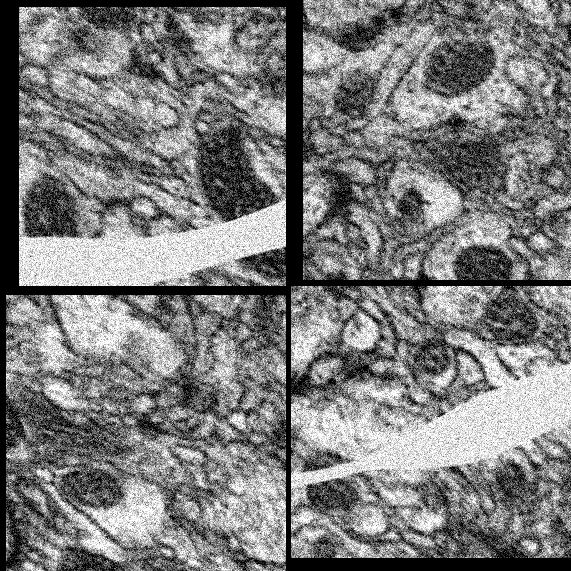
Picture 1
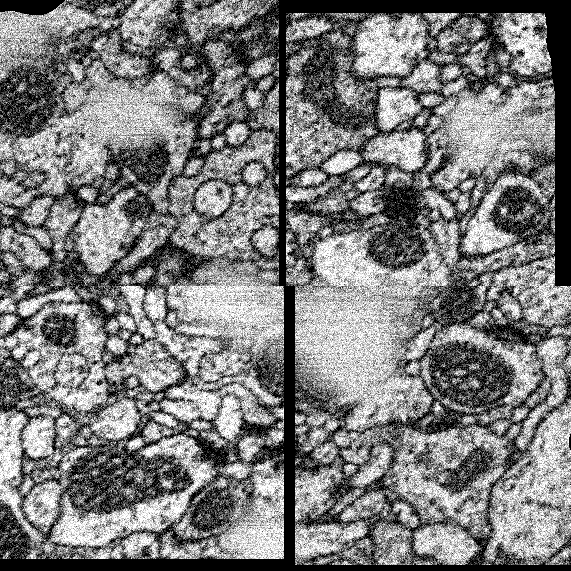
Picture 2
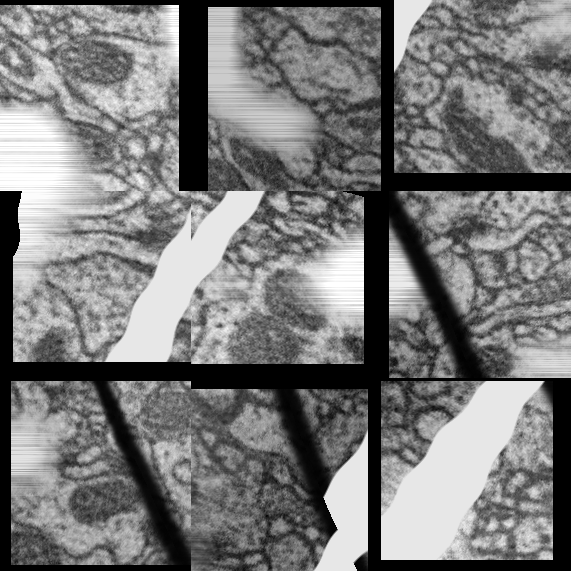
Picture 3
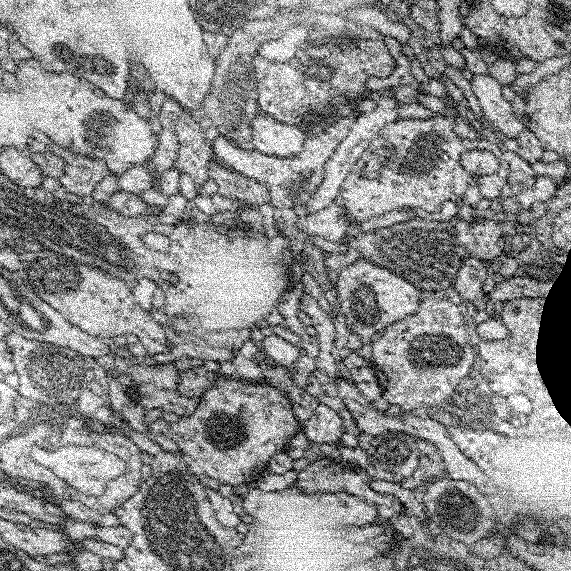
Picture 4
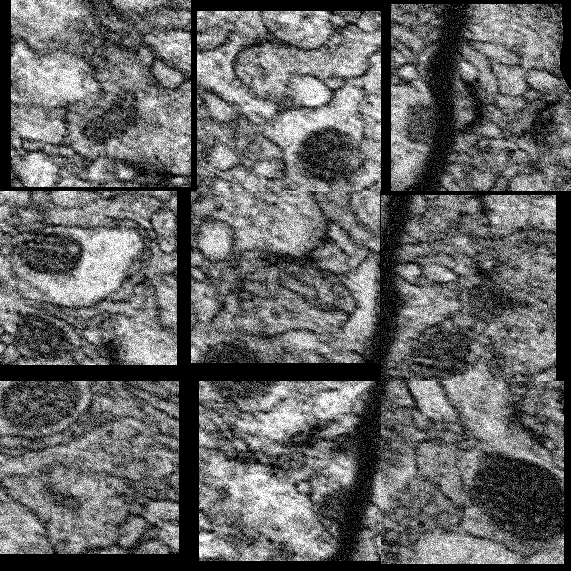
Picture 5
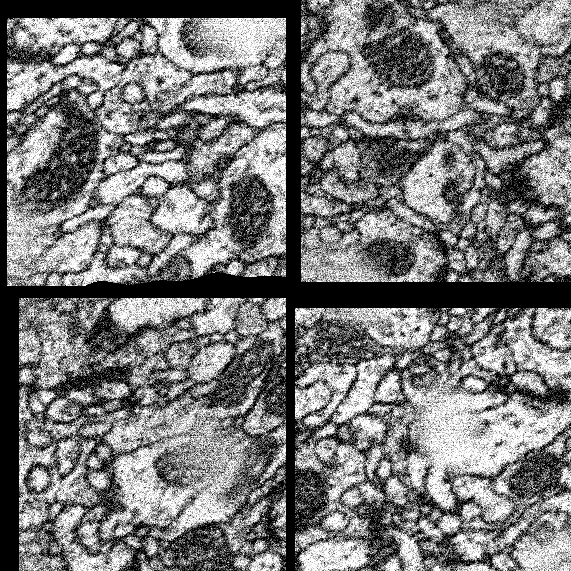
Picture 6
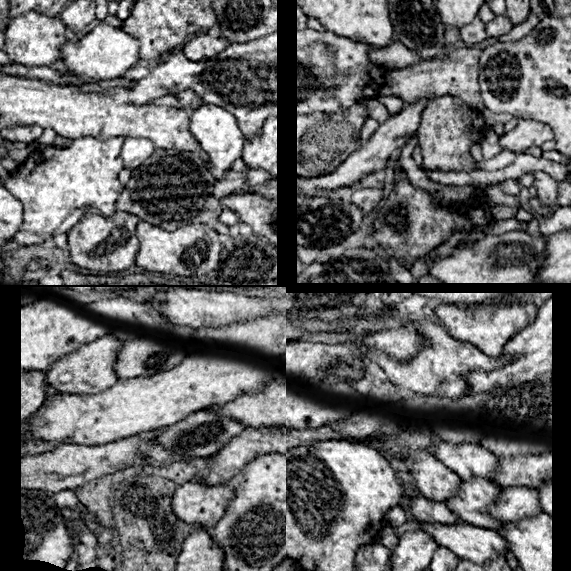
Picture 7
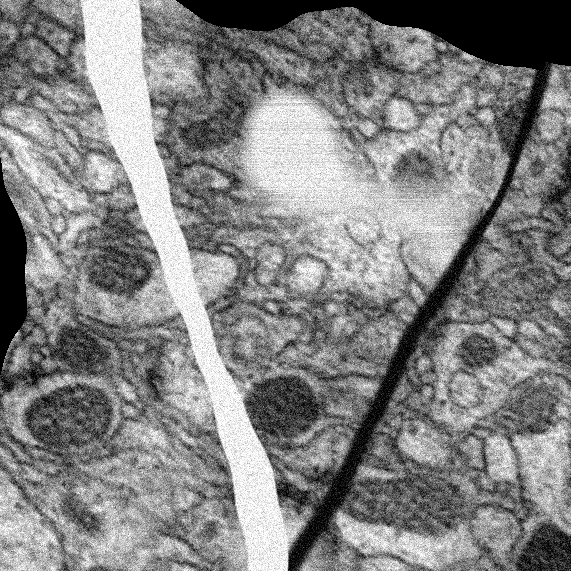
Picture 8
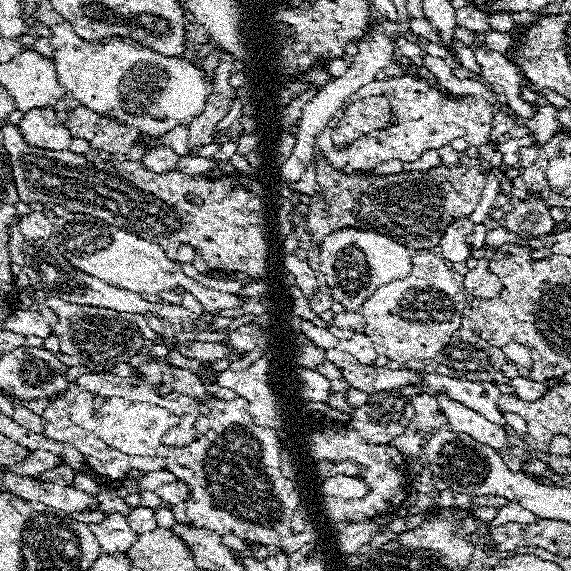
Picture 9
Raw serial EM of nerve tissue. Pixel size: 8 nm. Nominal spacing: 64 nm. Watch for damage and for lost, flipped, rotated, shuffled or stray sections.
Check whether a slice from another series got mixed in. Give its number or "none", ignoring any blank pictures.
7

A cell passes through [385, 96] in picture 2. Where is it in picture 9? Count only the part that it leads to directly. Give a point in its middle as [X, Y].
[31, 80]

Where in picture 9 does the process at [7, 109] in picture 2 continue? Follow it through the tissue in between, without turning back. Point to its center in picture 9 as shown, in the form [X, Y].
[429, 121]

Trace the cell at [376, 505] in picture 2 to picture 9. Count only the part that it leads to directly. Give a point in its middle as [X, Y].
[174, 493]

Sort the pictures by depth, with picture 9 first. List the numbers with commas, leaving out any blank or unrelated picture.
9, 4, 1, 6, 3, 5, 8, 2

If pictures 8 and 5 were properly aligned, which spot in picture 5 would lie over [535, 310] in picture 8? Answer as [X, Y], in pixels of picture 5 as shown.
[440, 251]

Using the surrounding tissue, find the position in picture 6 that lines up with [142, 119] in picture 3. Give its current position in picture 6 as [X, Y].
[147, 521]

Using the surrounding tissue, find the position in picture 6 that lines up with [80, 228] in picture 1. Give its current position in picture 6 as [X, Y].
[220, 212]

